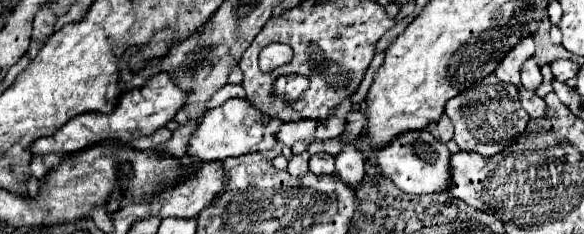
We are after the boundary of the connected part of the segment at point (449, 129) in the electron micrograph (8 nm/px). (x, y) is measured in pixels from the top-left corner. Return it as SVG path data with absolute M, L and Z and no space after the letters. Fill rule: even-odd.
M442 115L438 121L434 121L434 123L430 123L430 125L428 125L428 131L430 131L438 141L446 143L446 141L450 141L450 139L452 139L454 127L452 127L452 121L450 121L446 115Z

